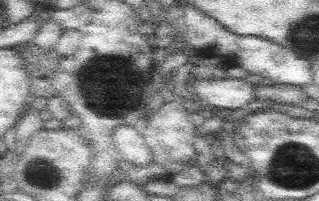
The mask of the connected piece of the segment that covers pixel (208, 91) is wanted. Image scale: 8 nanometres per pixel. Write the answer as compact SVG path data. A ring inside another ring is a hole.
M238 78L193 80L193 91L203 104L216 108L242 108L257 98L254 86Z

